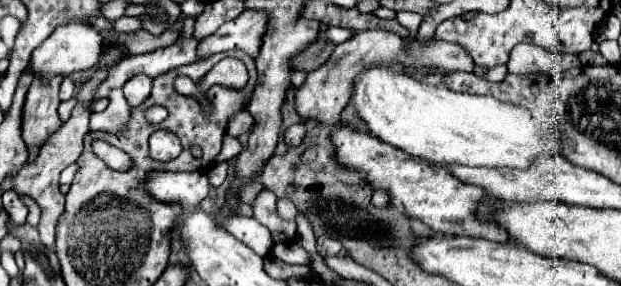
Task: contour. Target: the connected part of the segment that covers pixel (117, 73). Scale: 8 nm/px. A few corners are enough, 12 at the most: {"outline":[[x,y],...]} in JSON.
{"outline":[[194,17],[184,19],[182,41],[114,65],[96,97],[108,97],[136,73],[156,77],[194,63]]}

